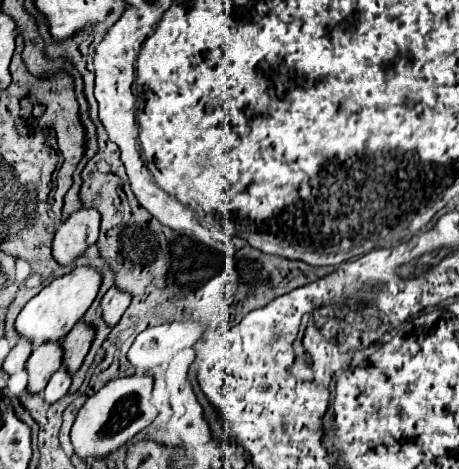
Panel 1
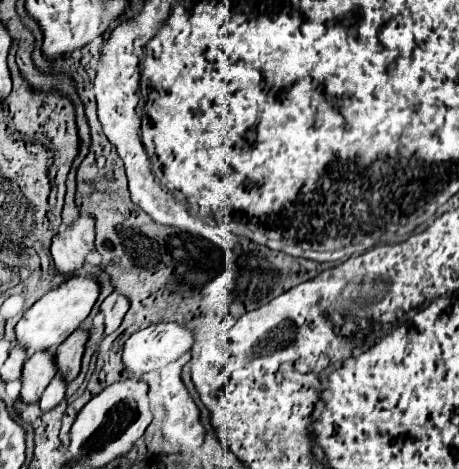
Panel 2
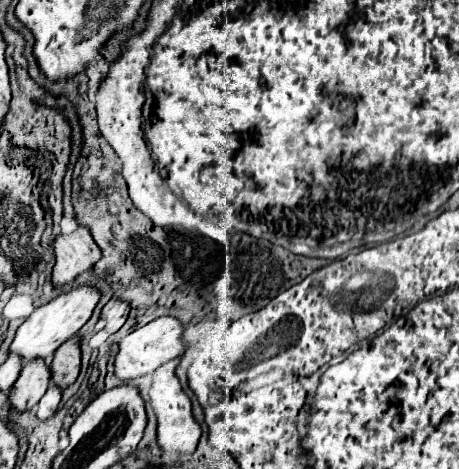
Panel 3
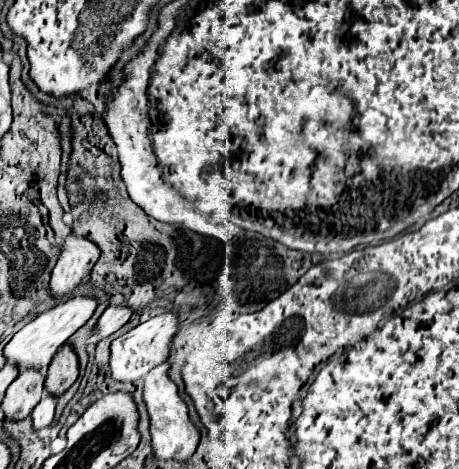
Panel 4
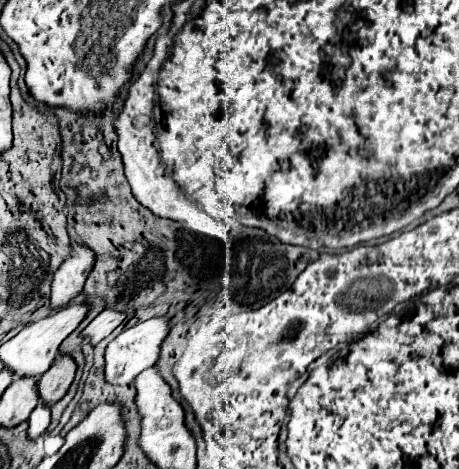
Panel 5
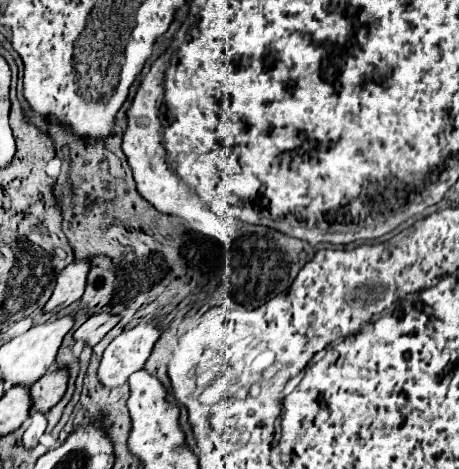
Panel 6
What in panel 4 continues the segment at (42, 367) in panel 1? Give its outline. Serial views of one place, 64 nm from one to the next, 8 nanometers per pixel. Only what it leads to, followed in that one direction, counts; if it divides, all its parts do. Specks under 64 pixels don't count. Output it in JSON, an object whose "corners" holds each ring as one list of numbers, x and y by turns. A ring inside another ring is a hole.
{"corners":[[26,368,18,374,18,378,8,386,2,402,6,418,22,420,24,416,30,416,44,394,44,378,46,376,34,368]]}

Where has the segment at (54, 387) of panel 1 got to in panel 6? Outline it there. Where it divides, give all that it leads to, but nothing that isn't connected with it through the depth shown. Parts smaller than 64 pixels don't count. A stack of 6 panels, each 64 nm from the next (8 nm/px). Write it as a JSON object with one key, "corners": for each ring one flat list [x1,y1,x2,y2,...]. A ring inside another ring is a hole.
{"corners":[[32,412,30,426,24,432,24,446,26,448,34,448,40,442,40,436,44,434,46,424,48,424,48,420,46,420,46,416,42,412]]}

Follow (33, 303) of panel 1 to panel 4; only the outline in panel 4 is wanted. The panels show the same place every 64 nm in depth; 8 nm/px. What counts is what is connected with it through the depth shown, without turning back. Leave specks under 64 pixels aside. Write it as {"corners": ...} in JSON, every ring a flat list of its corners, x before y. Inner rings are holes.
{"corners":[[72,296,72,298,66,298,64,302,58,302,50,310,46,310,46,312,38,314,36,318,32,318,22,330,18,330,12,336,12,340,4,348,6,360,12,360,14,364,18,364,20,370,24,370,24,368,40,368,40,370,46,370,48,364,50,364,50,360,54,358,56,350,80,326,84,326,92,318,96,306,98,306,98,300,92,298,92,296]]}

